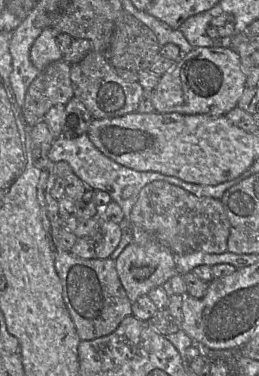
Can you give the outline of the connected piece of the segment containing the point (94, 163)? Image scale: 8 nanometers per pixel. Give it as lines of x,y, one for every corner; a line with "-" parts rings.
86,133
75,138
65,138
63,136
55,138
48,152
48,158
54,163
61,161
67,162
71,166
73,173
85,183
86,190
88,188
91,188
93,190
105,191
110,195
111,200
116,202
121,207
124,214
124,219
122,223
119,224
119,226
122,230
124,229
124,231
118,246
110,256
110,259
113,259
114,261
116,261
122,251
133,242
133,224
130,221
130,215
132,207
134,206
138,198
139,192
145,185
154,181
164,181
172,185
181,187
197,197
210,197
220,199
227,189
242,181
241,174
239,177
233,180
229,180
218,185
200,185
185,182
176,177
166,176
158,172
136,171
123,166
105,156
94,146

